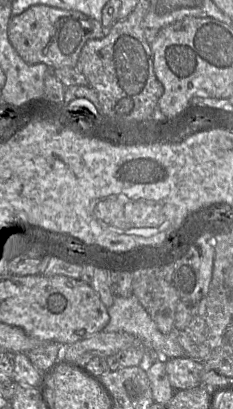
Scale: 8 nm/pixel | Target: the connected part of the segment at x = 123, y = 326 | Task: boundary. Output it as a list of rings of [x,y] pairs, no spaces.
[[[134,295],[127,298],[115,296],[108,314],[109,322],[103,331],[125,332],[139,338],[148,351],[148,362],[152,361],[152,356],[164,359],[184,357],[179,332],[174,328],[168,334],[161,333]]]

